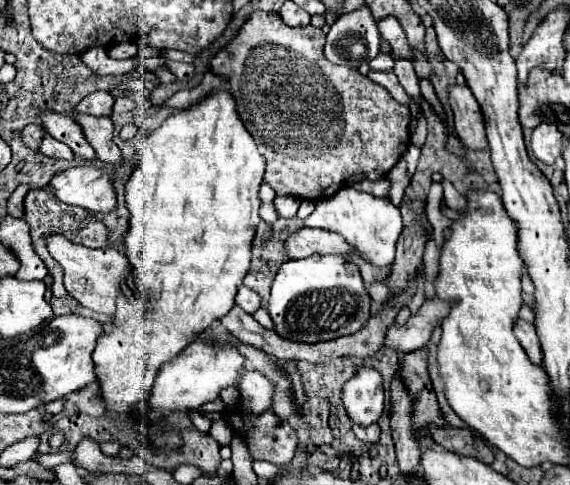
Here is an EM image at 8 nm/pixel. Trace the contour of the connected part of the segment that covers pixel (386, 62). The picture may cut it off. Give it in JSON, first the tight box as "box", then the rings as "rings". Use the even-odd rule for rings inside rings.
{"box":[369,54,395,70],"rings":[[[379,54],[369,66],[371,66],[373,70],[393,70],[395,62],[393,62],[393,58],[387,56],[387,54]]]}

